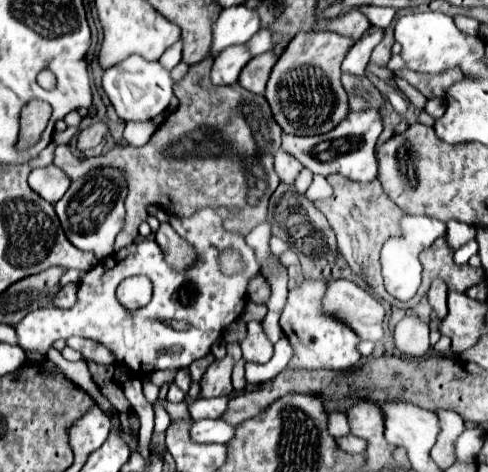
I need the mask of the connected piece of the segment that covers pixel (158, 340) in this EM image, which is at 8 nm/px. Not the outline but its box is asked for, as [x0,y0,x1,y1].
[16,209,258,377]

